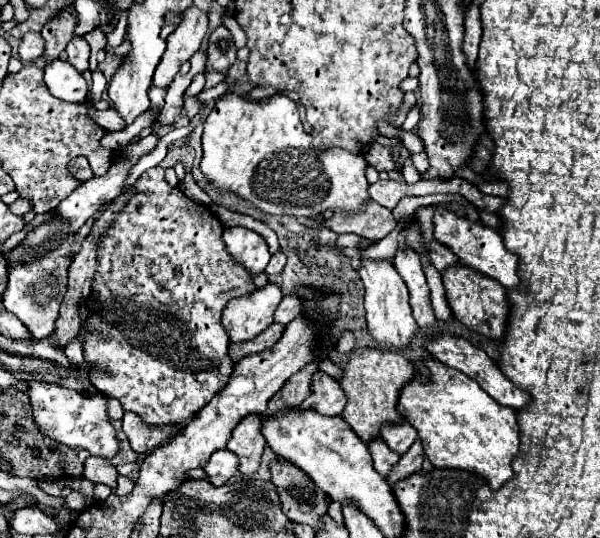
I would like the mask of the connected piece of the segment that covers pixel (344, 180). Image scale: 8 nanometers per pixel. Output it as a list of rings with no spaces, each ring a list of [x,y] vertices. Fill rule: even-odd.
[[[237,94],[221,96],[205,120],[203,130],[203,160],[199,170],[207,182],[217,190],[235,192],[239,198],[253,202],[259,210],[273,216],[295,216],[313,218],[321,216],[327,208],[361,212],[369,202],[369,182],[367,182],[367,160],[361,154],[351,154],[343,148],[331,148],[319,152],[311,146],[311,136],[303,130],[297,104],[275,94],[269,104],[257,104],[255,100],[245,100]]]

